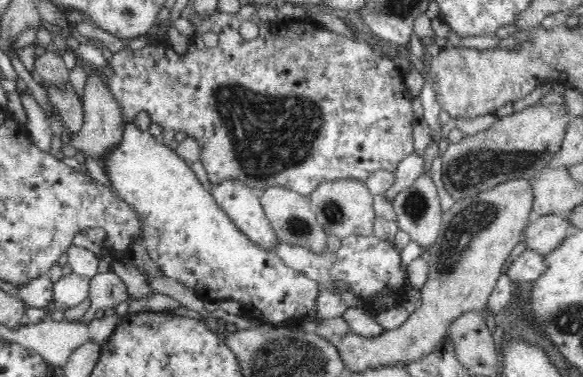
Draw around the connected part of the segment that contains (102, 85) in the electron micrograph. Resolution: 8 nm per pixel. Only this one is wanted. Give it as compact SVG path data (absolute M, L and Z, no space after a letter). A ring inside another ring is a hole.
M87 71L87 82L85 82L85 92L81 99L84 108L84 124L75 138L70 140L69 146L74 151L84 152L95 159L97 152L103 152L105 148L115 145L119 140L123 140L123 115L118 102L111 94L105 78L98 72Z

